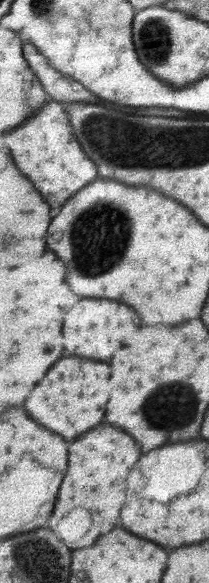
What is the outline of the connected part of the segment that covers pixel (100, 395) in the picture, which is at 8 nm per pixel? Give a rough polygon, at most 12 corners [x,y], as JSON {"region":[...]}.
{"region":[[62,358],[26,408],[74,440],[106,420],[112,368]]}

